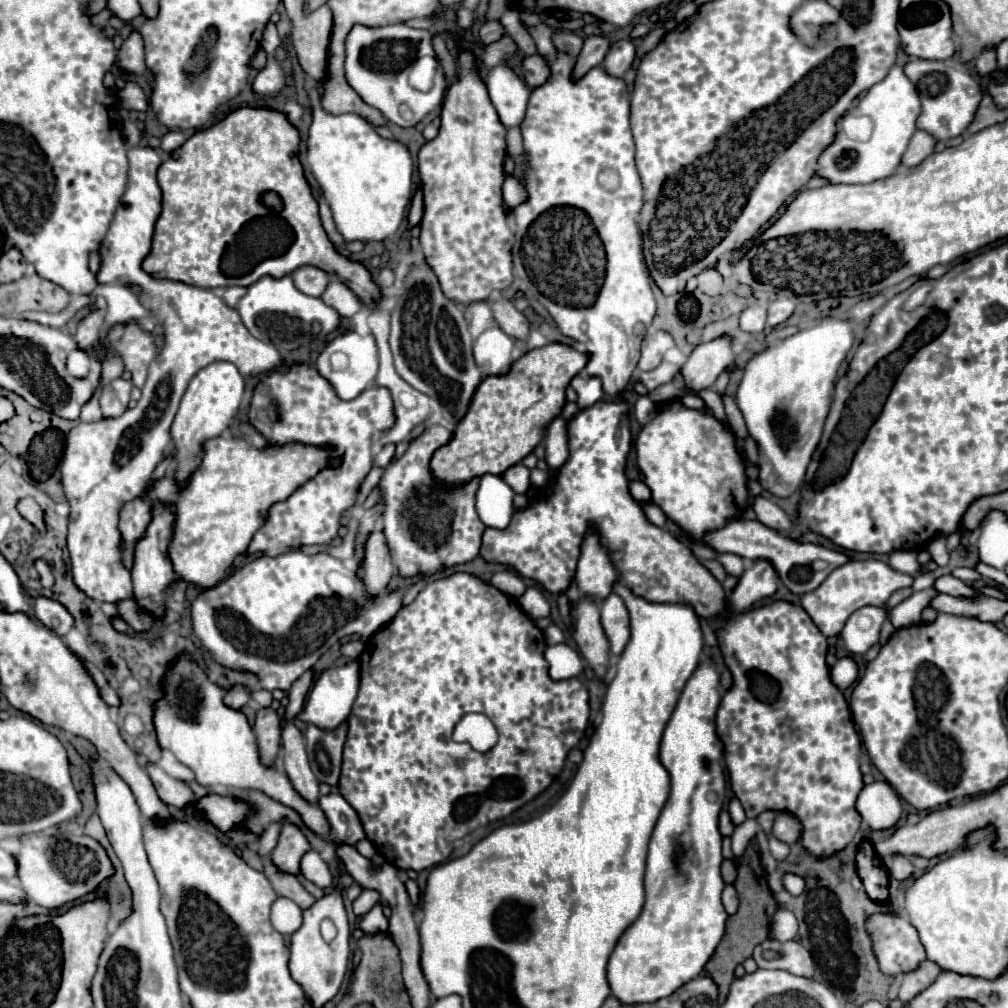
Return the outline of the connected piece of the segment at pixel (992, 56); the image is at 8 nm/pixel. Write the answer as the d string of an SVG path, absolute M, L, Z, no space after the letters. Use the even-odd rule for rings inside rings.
M986 49L978 59L976 59L976 71L982 77L990 77L996 71L996 51Z

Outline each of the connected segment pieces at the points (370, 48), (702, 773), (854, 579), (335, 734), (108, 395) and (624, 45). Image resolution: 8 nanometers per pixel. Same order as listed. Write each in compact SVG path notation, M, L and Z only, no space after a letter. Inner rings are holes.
M404 23L386 27L352 27L346 39L346 79L350 87L362 97L364 103L382 111L390 123L396 123L400 127L414 127L418 121L424 119L424 115L440 109L446 93L446 81L436 81L434 89L428 93L420 93L408 85L408 73L414 61L418 61L424 55L434 55L432 39L434 31L414 29ZM402 105L410 109L410 119L402 117Z
M702 663L686 683L678 705L664 729L660 761L670 773L672 789L650 839L644 879L646 903L640 913L642 917L638 917L624 931L608 961L608 985L612 989L612 995L616 995L620 1003L656 1003L658 999L672 995L684 983L692 981L702 973L704 965L708 963L724 935L728 915L720 901L724 881L720 877L722 835L718 831L718 813L724 803L726 779L722 763L722 741L716 735L714 723L718 703L718 673L710 663Z
M878 559L848 561L848 563L840 565L838 569L834 569L816 591L802 595L800 605L808 611L812 621L818 625L818 629L826 637L834 637L842 631L846 619L856 609L860 609L864 605L884 605L888 601L888 597L892 595L892 591L902 589L902 587L910 587L910 585L912 585L910 575L894 571L884 561L878 561Z
M346 723L328 731L316 725L308 725L306 737L306 753L310 759L310 767L318 781L324 781L332 787L338 785L340 763L342 763L342 747L346 741Z
M114 379L114 381L106 383L102 387L102 393L98 399L100 409L102 409L102 417L106 417L106 419L120 417L128 409L130 389L132 389L132 383L126 379Z
M616 41L608 55L602 61L602 69L612 77L624 77L624 73L632 67L632 61L636 57L636 49L632 41Z

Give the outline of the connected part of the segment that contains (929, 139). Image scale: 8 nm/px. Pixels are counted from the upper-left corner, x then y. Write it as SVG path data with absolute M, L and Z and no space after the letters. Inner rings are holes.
M916 131L910 139L908 151L904 153L904 159L900 165L902 167L914 167L914 165L922 163L934 151L934 145L936 145L936 139L932 135L928 135L926 131Z

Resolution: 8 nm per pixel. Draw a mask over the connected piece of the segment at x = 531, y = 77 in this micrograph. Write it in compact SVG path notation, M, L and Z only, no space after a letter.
M540 55L526 57L524 65L522 65L522 71L524 71L524 81L526 81L526 85L530 89L544 85L548 81L548 77L550 77L550 67Z

